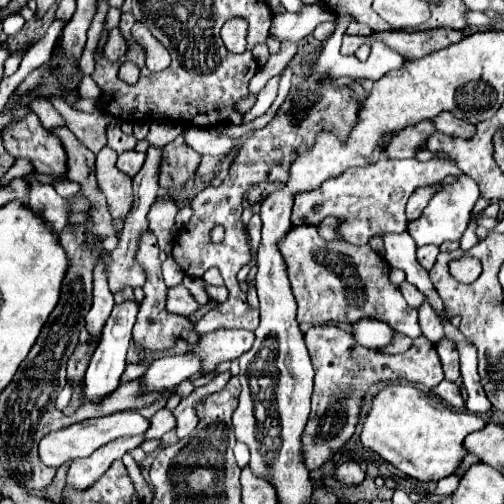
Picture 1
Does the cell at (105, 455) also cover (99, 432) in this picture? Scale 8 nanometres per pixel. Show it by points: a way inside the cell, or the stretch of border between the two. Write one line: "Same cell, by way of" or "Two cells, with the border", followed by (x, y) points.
Two cells, with the border (68, 465), (76, 458), (90, 456), (94, 450), (112, 440), (117, 440), (124, 436), (144, 435)

